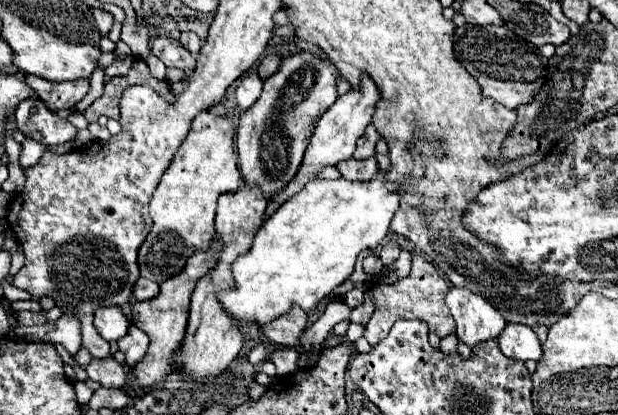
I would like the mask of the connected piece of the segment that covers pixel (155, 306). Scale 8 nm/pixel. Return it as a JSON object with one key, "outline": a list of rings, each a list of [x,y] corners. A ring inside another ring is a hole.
{"outline":[[[212,239],[210,247],[206,251],[196,251],[184,271],[180,271],[178,275],[166,279],[164,283],[160,283],[160,293],[148,301],[142,303],[134,303],[132,305],[132,323],[136,327],[140,327],[148,337],[150,337],[150,349],[144,355],[144,359],[134,367],[134,377],[136,381],[132,381],[130,385],[126,385],[126,389],[136,389],[136,387],[152,387],[160,381],[166,379],[166,375],[172,371],[170,369],[170,359],[174,349],[180,347],[182,339],[184,339],[184,331],[186,331],[186,323],[188,323],[188,307],[190,307],[190,295],[196,287],[196,281],[208,273],[210,267],[214,267],[216,259],[218,259],[218,251],[220,251],[222,243],[220,239]]]}

